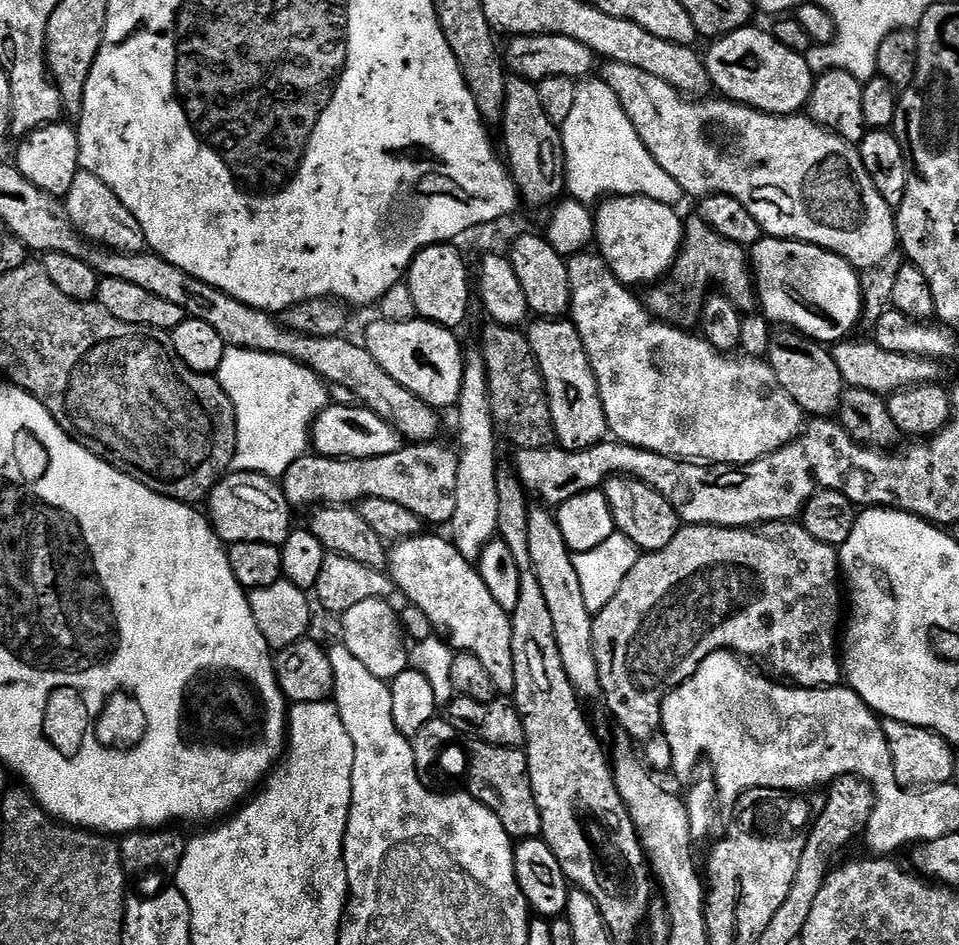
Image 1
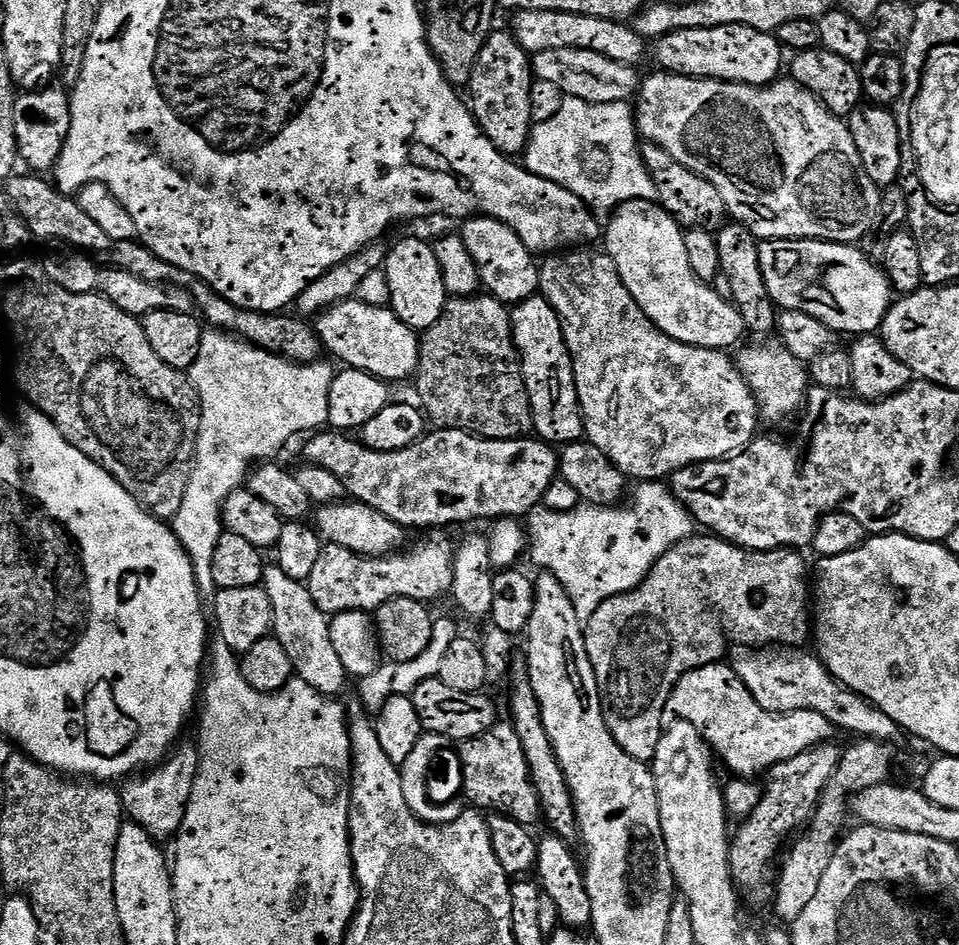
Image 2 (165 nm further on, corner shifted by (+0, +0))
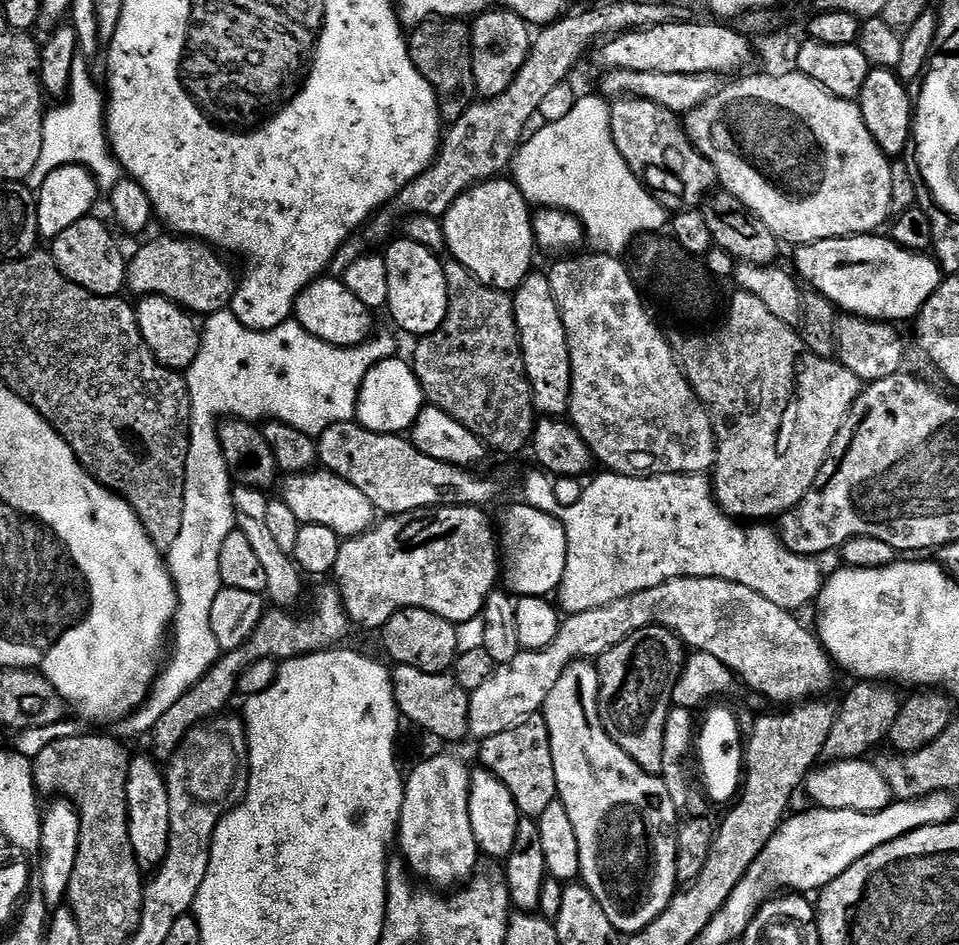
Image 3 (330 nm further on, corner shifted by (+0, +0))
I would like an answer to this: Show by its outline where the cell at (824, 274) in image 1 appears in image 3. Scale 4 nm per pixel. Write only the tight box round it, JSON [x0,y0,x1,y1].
[795,234,942,322]

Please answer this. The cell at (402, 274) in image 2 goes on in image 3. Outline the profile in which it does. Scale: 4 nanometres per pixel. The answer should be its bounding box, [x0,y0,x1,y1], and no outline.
[383,238,448,338]

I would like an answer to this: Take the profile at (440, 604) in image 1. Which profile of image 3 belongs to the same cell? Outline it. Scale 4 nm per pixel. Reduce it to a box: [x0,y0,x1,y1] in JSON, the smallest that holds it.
[282,470,378,538]

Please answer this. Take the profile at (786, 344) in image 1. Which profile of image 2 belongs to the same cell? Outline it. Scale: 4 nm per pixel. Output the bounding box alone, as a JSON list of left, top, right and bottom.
[715,222,778,333]

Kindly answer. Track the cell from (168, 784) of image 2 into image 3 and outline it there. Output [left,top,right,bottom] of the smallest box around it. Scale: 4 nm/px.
[152,582,350,758]

